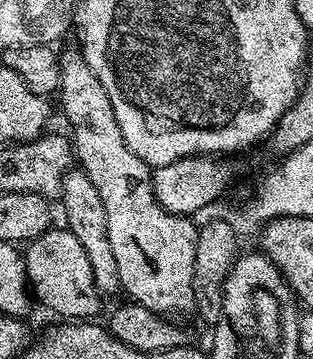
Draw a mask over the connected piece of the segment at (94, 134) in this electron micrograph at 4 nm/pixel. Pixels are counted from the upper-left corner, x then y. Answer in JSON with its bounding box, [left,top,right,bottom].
[57,51,199,314]

